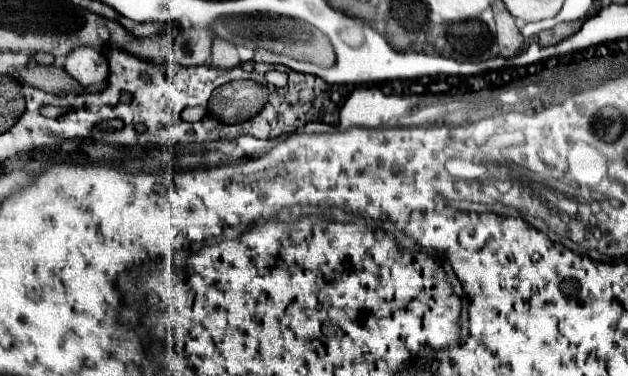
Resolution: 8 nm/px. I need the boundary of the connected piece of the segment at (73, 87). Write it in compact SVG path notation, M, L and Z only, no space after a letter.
M27 65L21 69L21 77L37 87L43 89L47 93L85 93L87 89L75 81L63 67L55 67L55 65Z

